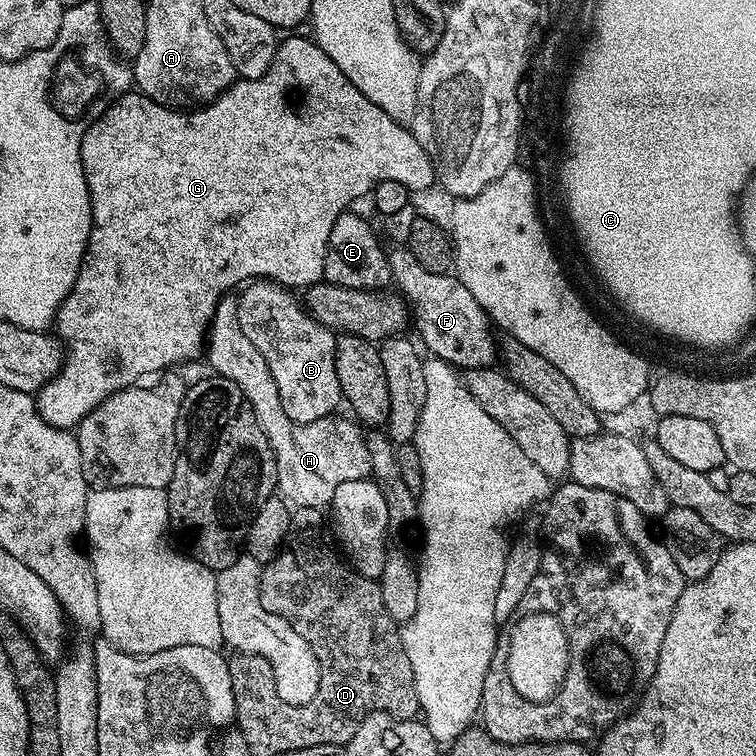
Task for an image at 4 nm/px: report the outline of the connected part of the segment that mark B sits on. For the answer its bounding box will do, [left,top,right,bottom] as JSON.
[236,278,342,424]

